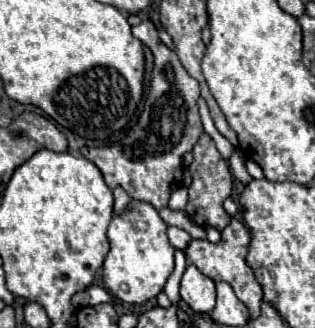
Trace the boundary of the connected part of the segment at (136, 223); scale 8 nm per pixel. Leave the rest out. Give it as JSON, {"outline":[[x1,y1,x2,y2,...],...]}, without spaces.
{"outline":[[135,201,127,205,121,215,113,215,109,223,111,249,103,261,103,285,111,295,123,303,145,303,157,297,165,281,173,271,173,247,167,239,167,225,159,217,159,211,145,201]]}

